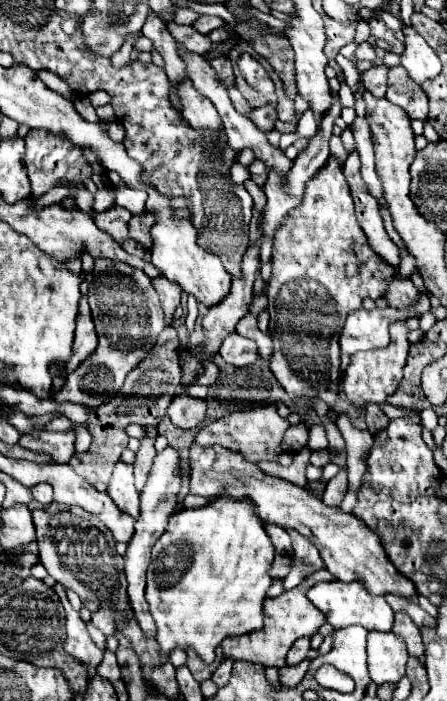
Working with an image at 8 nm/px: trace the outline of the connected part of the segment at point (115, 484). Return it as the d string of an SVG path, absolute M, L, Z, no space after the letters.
M118 462L114 466L114 472L112 472L112 478L108 482L106 492L114 500L114 504L118 504L118 508L122 508L122 512L138 518L138 512L140 512L140 494L138 494L136 486L134 486L132 464Z

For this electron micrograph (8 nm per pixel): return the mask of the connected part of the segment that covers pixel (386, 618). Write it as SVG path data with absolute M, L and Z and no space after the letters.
M320 582L308 590L308 598L314 602L316 608L320 608L328 624L334 628L346 628L352 624L360 624L366 630L378 630L378 632L390 632L394 624L394 612L388 606L388 602L382 596L370 596L366 588L360 582Z

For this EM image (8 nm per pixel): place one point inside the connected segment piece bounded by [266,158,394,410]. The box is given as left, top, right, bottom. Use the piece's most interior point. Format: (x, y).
(322, 268)

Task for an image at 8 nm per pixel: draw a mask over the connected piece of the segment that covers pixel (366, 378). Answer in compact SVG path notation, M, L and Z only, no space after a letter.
M406 322L392 324L390 326L390 346L380 348L380 350L358 352L352 356L352 362L350 362L348 370L344 372L342 390L346 392L346 396L354 408L364 408L368 404L384 404L386 398L396 392L396 388L402 380L402 370L406 366L406 356L408 356L408 348L410 348L406 336L408 336Z

